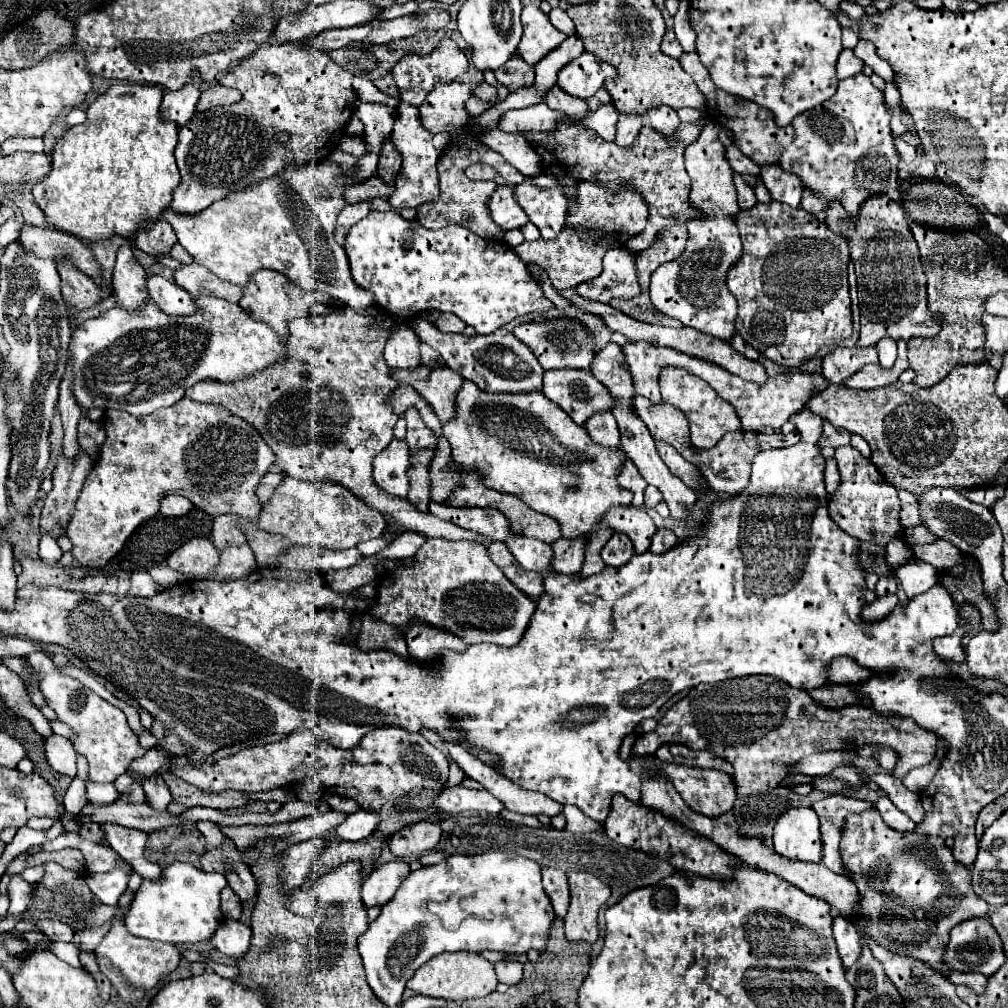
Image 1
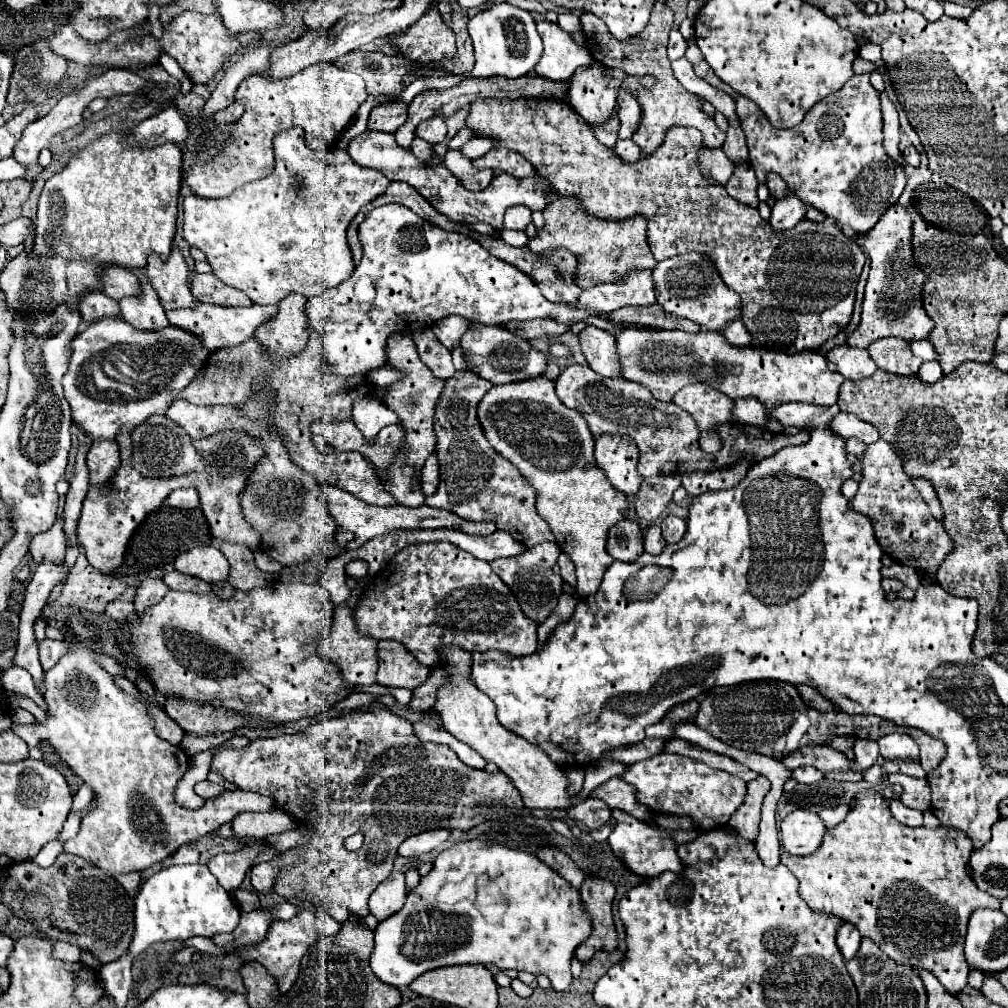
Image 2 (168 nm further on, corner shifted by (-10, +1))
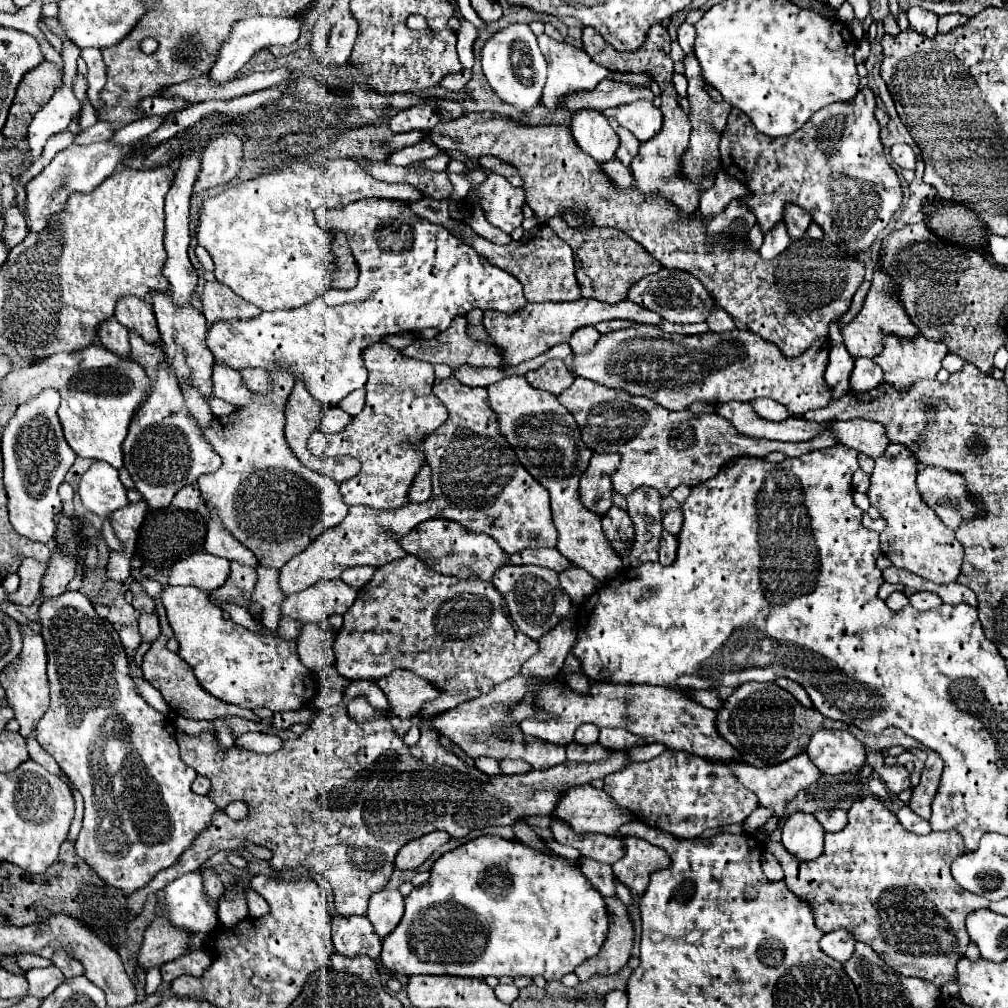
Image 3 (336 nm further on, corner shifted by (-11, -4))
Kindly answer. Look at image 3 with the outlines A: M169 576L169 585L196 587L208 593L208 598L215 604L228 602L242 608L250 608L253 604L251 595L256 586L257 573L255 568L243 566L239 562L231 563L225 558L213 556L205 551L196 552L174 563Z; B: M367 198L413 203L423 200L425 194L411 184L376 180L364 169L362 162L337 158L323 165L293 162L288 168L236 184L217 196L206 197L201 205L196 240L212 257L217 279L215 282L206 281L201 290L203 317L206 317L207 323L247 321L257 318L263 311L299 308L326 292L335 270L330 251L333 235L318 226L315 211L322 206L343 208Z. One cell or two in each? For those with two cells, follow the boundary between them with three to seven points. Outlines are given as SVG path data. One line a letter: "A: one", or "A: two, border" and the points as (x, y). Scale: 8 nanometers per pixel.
A: two, border (231, 563), (229, 576), (221, 585), (208, 593)
B: two, border (216, 281), (227, 285), (233, 291), (253, 303), (261, 312)

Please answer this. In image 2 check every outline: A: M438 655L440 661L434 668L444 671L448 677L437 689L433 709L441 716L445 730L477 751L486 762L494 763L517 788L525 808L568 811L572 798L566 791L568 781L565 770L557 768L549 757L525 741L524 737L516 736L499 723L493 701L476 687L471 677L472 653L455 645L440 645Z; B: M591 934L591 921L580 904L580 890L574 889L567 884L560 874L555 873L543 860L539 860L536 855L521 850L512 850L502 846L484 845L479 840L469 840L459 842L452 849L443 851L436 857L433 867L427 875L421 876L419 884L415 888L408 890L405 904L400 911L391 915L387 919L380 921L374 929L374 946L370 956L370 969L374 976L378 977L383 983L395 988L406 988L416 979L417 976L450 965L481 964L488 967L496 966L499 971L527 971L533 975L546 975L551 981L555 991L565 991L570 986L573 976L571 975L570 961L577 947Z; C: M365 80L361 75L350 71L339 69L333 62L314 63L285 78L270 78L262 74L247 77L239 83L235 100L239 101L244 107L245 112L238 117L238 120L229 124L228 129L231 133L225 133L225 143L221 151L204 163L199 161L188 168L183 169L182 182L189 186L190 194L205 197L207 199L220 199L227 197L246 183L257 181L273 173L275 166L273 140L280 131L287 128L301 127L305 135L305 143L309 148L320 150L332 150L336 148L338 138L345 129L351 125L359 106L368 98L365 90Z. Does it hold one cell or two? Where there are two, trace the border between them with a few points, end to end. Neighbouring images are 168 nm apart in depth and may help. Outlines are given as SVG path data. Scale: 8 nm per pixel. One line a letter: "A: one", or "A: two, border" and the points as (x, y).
A: one
B: one
C: one

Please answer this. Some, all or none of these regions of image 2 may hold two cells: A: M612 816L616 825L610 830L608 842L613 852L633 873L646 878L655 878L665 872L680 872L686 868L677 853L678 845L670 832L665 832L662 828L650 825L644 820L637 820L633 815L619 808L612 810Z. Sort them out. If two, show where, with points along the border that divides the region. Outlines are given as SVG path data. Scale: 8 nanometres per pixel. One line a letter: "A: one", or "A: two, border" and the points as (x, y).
A: one

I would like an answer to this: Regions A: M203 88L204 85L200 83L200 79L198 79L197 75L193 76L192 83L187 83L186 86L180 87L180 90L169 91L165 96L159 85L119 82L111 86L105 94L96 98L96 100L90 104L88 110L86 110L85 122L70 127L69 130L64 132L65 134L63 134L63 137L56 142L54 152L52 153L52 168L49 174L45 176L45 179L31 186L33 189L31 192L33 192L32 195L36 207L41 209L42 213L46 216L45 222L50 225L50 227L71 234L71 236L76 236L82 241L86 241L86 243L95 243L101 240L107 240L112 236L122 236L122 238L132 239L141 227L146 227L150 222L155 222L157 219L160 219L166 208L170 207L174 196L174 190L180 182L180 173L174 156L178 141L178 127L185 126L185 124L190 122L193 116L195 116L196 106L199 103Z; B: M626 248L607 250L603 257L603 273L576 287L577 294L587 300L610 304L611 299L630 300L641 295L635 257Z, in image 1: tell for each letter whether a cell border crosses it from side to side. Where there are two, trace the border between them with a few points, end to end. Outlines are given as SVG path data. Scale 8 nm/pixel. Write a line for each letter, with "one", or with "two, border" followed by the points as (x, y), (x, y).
A: two, border (163, 95), (158, 110), (159, 115), (164, 120), (172, 121), (177, 127)
B: one

